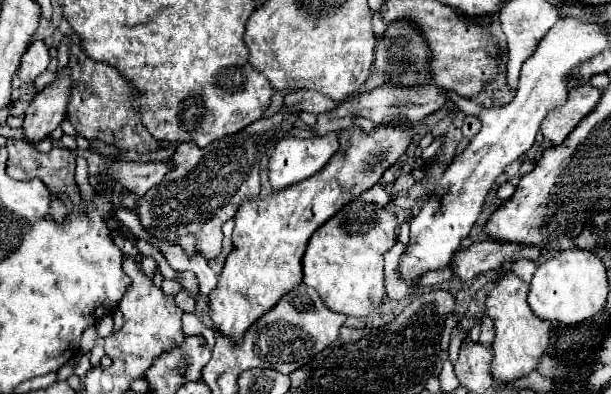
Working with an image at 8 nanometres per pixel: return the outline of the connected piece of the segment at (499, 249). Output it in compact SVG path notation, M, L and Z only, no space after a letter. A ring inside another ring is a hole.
M486 240L486 242L472 244L466 250L458 250L458 254L454 254L452 258L452 268L454 274L466 282L478 274L500 268L502 264L506 264L506 260L510 262L514 254L520 250L524 250L524 258L532 258L532 260L540 258L540 250L536 246L520 246L516 242L512 244L512 242Z

